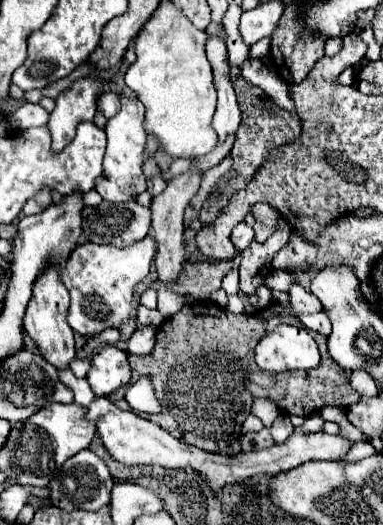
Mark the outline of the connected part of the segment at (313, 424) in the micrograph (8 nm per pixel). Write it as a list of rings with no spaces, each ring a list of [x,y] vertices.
[[[315,413],[315,415],[311,415],[311,417],[307,417],[305,419],[305,423],[301,425],[301,427],[295,427],[295,433],[313,433],[313,431],[321,431],[323,429],[323,425],[325,425],[325,421],[323,421],[323,417],[319,415],[319,413]]]

